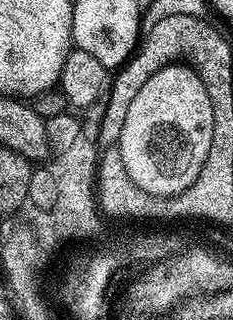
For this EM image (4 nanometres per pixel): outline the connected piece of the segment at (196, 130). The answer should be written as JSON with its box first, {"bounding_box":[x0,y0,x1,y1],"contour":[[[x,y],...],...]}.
{"bounding_box":[118,62,213,196],"contour":[[[172,62],[157,70],[141,86],[137,98],[129,106],[125,117],[125,126],[121,130],[121,138],[118,142],[118,150],[121,160],[125,162],[126,169],[130,172],[135,184],[141,186],[150,195],[173,196],[188,188],[201,172],[201,166],[207,161],[209,146],[213,142],[212,103],[209,102],[209,90],[205,90],[205,82],[190,63]]]}

